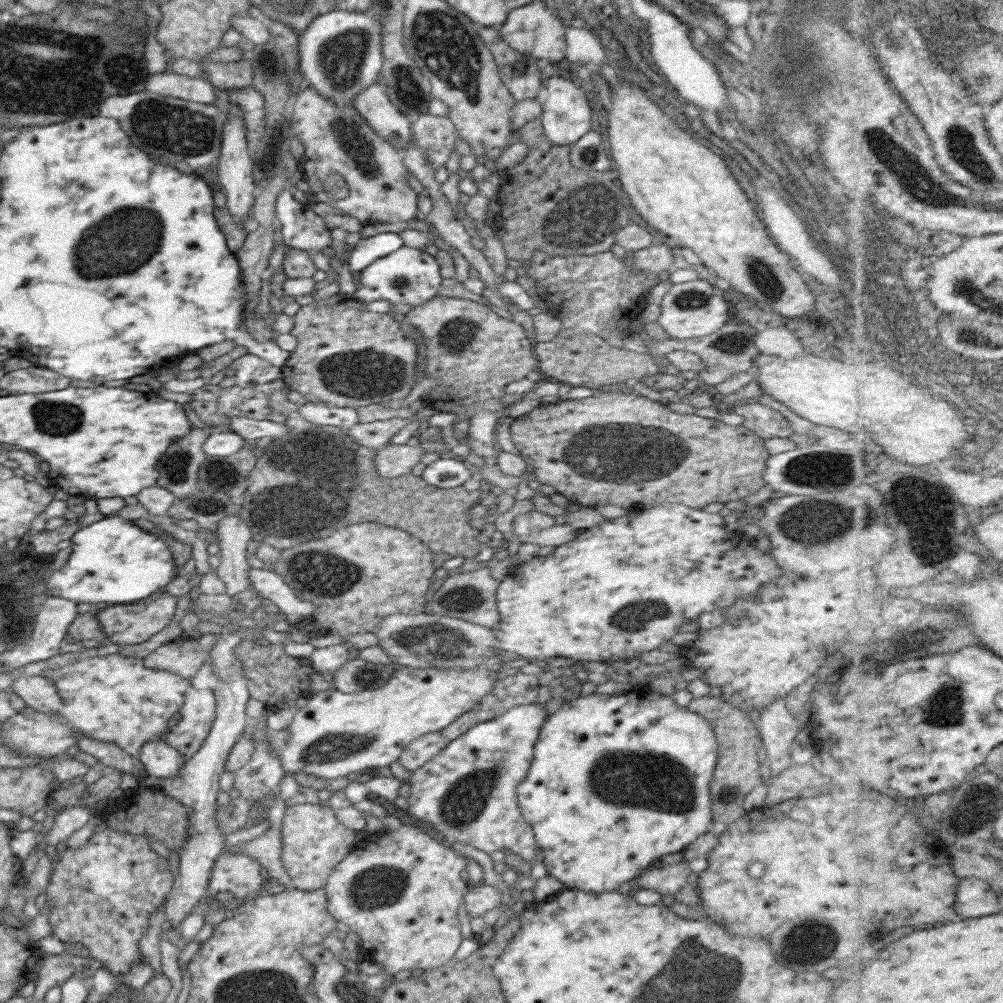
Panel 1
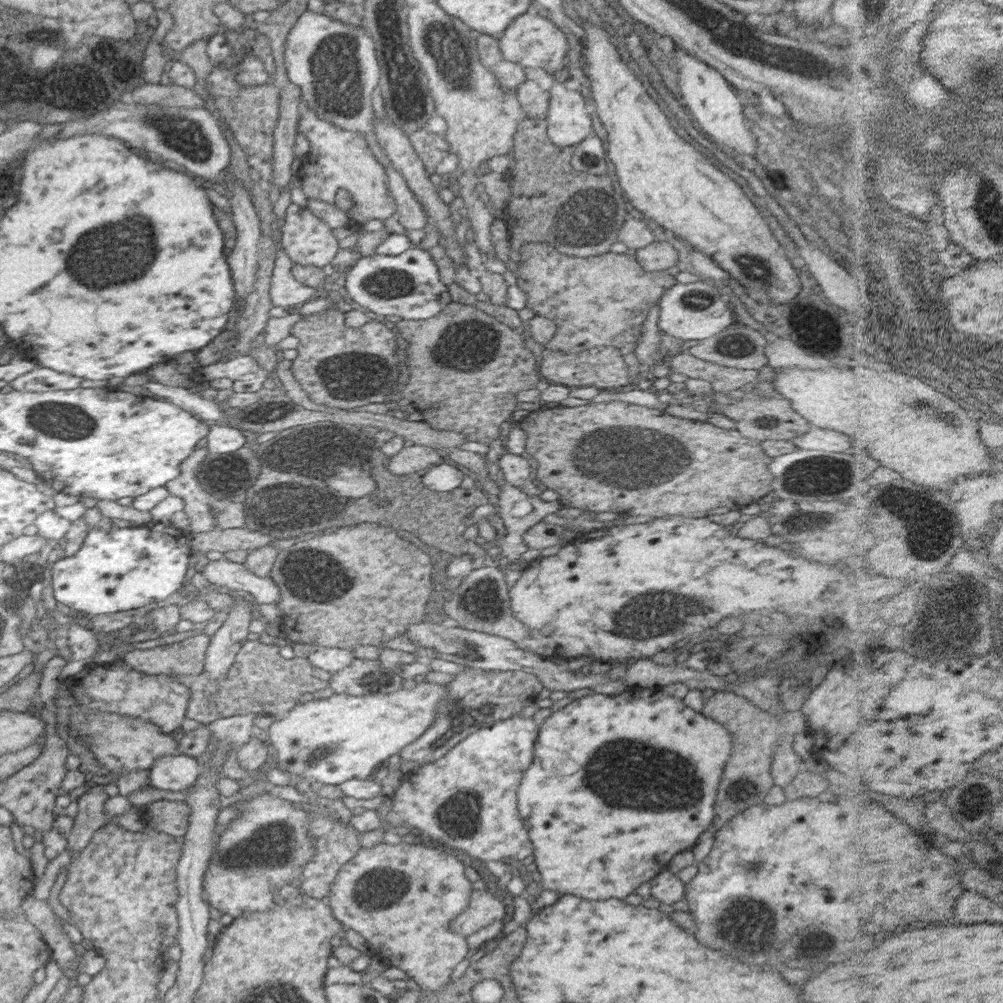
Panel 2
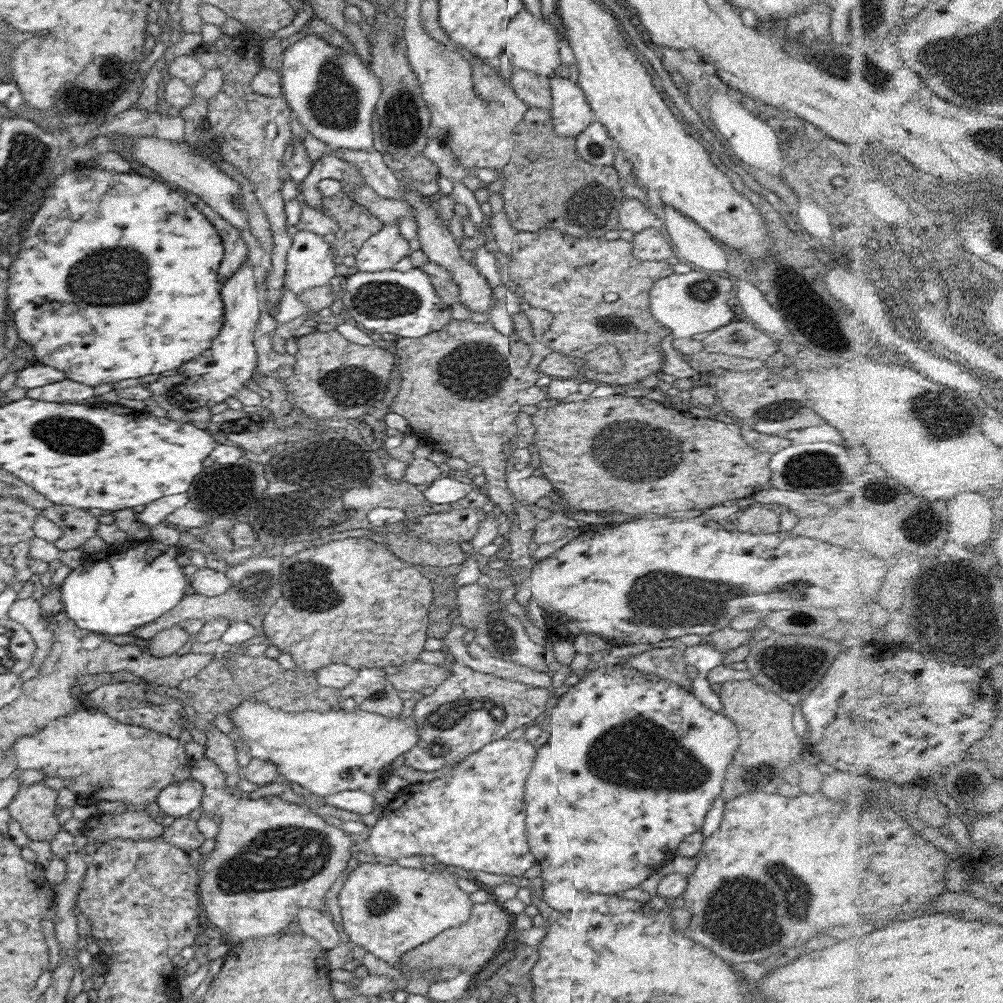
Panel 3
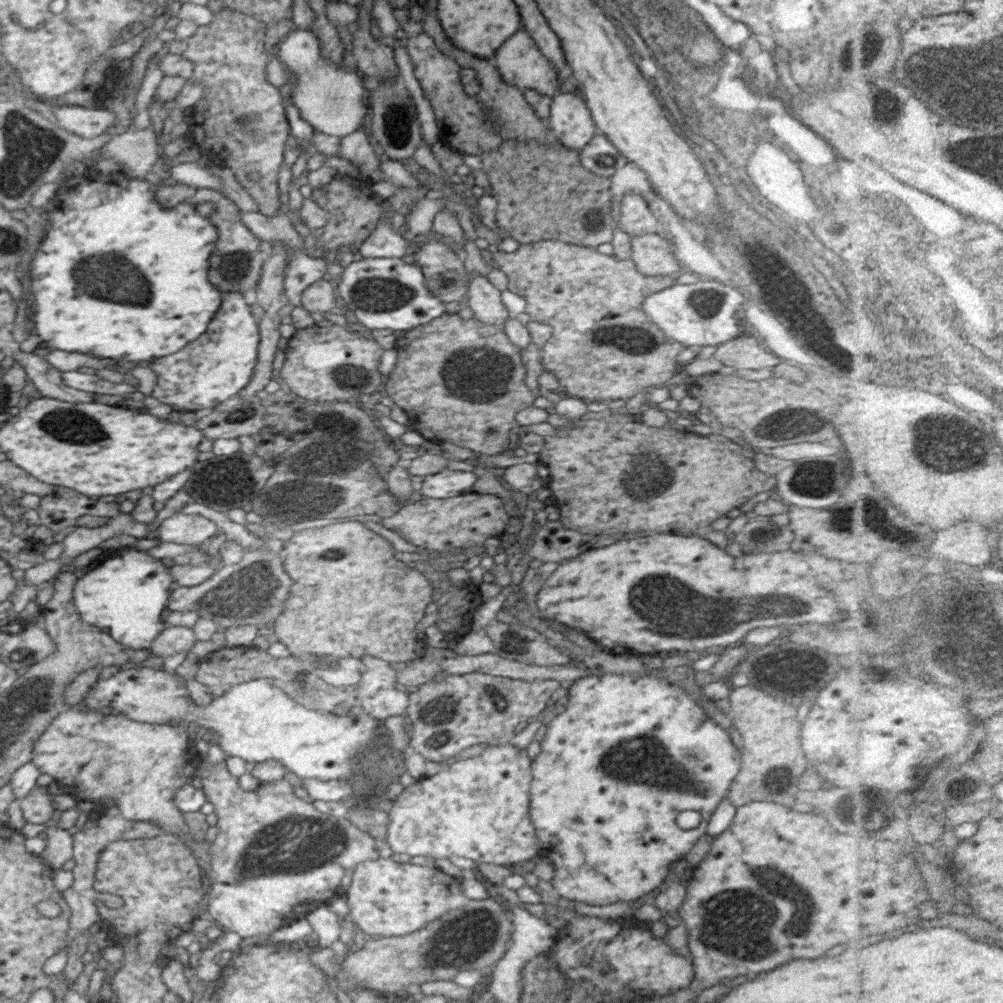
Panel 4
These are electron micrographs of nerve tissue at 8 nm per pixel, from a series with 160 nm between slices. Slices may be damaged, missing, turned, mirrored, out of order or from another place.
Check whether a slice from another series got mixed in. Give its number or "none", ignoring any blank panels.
none

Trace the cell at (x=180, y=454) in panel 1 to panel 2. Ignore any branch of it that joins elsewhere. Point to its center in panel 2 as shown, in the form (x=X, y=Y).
(x=197, y=503)

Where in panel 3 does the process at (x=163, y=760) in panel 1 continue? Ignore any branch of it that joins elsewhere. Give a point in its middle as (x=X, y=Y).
(x=179, y=799)

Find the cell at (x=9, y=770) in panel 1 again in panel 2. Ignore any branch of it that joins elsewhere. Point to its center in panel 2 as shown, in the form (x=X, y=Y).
(x=30, y=795)

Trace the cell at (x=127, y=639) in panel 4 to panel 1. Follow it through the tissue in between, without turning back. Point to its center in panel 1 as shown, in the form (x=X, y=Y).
(x=112, y=562)

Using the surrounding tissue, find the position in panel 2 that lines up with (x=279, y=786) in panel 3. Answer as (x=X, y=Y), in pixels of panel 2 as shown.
(x=278, y=775)

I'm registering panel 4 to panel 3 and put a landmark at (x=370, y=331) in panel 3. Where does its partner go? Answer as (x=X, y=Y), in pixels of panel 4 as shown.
(x=369, y=320)

